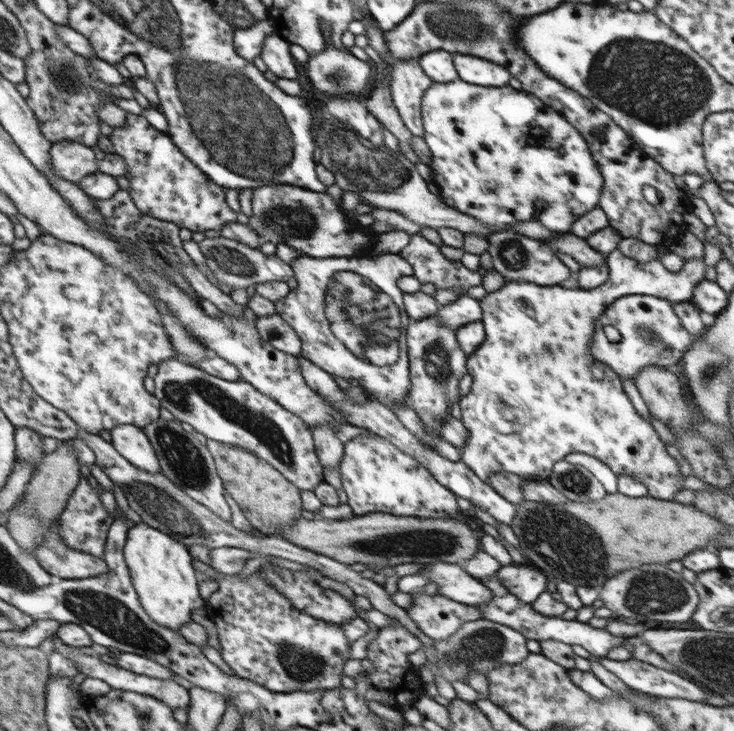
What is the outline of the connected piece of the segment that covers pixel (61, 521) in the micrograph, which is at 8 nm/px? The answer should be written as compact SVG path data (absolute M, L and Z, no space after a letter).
M86 476L86 479L81 478L76 491L70 496L68 506L57 519L61 538L70 548L104 558L109 529L112 527L112 516L103 507L102 501L98 500L96 489L90 485L90 476Z

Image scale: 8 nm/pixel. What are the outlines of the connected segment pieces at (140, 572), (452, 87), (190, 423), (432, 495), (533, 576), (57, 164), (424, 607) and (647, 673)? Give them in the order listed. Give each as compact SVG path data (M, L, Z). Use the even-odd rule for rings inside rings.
M141 521L129 528L123 555L140 605L154 622L178 631L183 624L193 622L194 610L205 608L187 545Z
M452 80L450 82L436 82L426 89L421 100L421 116L422 128L424 134L422 138L429 146L433 154L433 161L430 164L432 169L432 182L440 189L446 204L453 206L456 210L460 210L476 220L489 224L494 228L507 228L513 226L515 222L530 222L530 220L538 220L538 222L548 230L554 232L570 232L574 220L578 220L583 214L590 212L593 208L598 207L598 201L601 199L601 190L603 187L603 178L597 164L594 164L592 153L588 150L588 144L584 142L584 137L578 134L578 130L570 125L569 121L562 114L554 111L547 104L544 104L537 96L526 94L526 92L517 91L506 85L503 87L479 87L476 84L468 84L466 81ZM542 199L548 206L544 210L534 210L534 202Z
M179 358L166 359L157 365L158 372L153 378L155 382L154 396L161 402L161 406L174 415L175 419L182 421L193 432L199 431L207 439L243 448L258 458L262 458L301 492L304 490L314 491L321 482L325 482L313 441L313 431L299 416L287 411L274 399L263 395L254 388L253 384L246 381L222 380L222 377L212 376L200 370L200 367L189 365Z
M372 431L366 435L358 435L344 441L343 457L340 462L342 486L348 495L348 505L352 507L354 516L368 513L384 513L400 517L417 517L422 519L456 519L461 517L461 509L456 502L456 496L438 484L436 478L416 462L416 458L404 454L397 446L380 438Z
M512 564L501 566L497 572L502 586L524 604L534 600L547 591L549 577L530 564Z
M59 140L52 144L50 153L57 175L65 177L66 180L77 183L98 171L96 156L89 145L73 140Z
M422 588L412 590L410 596L412 596L412 607L406 609L406 612L416 622L418 628L433 640L448 640L464 623L483 618L482 611L475 606L459 604L438 594L428 596L422 592Z
M599 657L600 664L615 674L626 686L632 690L657 696L660 699L682 698L704 703L711 695L710 691L700 685L684 680L682 674L658 668L634 657L626 661Z

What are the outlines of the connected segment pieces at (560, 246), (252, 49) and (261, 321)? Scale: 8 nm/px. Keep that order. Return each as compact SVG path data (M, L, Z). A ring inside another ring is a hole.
M560 234L560 236L552 238L550 248L554 252L562 250L564 254L572 256L582 266L601 267L604 264L605 256L598 254L597 250L594 250L586 242L586 239L578 238L574 234Z
M270 20L258 21L251 28L235 28L233 44L235 52L244 60L253 62L261 56L266 36L274 34Z
M279 314L257 317L255 325L259 335L275 349L294 356L301 352L298 333Z

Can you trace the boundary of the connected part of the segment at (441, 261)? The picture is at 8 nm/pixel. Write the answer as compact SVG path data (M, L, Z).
M421 234L412 235L410 242L399 255L413 268L421 284L434 284L437 289L452 288L468 290L482 285L482 276L476 270L464 267L460 261L448 260L440 252L438 245L432 244Z

